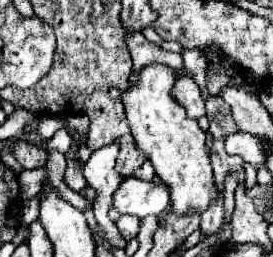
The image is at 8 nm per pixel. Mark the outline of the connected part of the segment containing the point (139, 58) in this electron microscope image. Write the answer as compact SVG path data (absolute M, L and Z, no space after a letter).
M141 32L128 35L128 49L132 55L132 71L140 71L140 67L152 63L164 63L174 71L182 69L181 53L168 53L160 49L158 45L150 43Z

